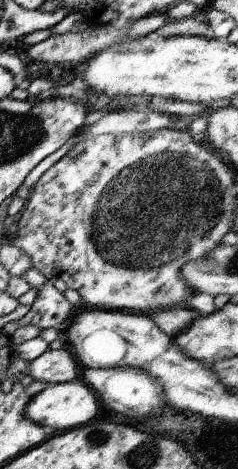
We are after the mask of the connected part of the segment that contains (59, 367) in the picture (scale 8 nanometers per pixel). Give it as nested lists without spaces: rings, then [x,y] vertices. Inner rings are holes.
[[[69,347],[51,351],[47,349],[37,359],[31,361],[29,379],[25,381],[43,381],[43,383],[69,383],[81,377],[81,365],[77,363]]]

